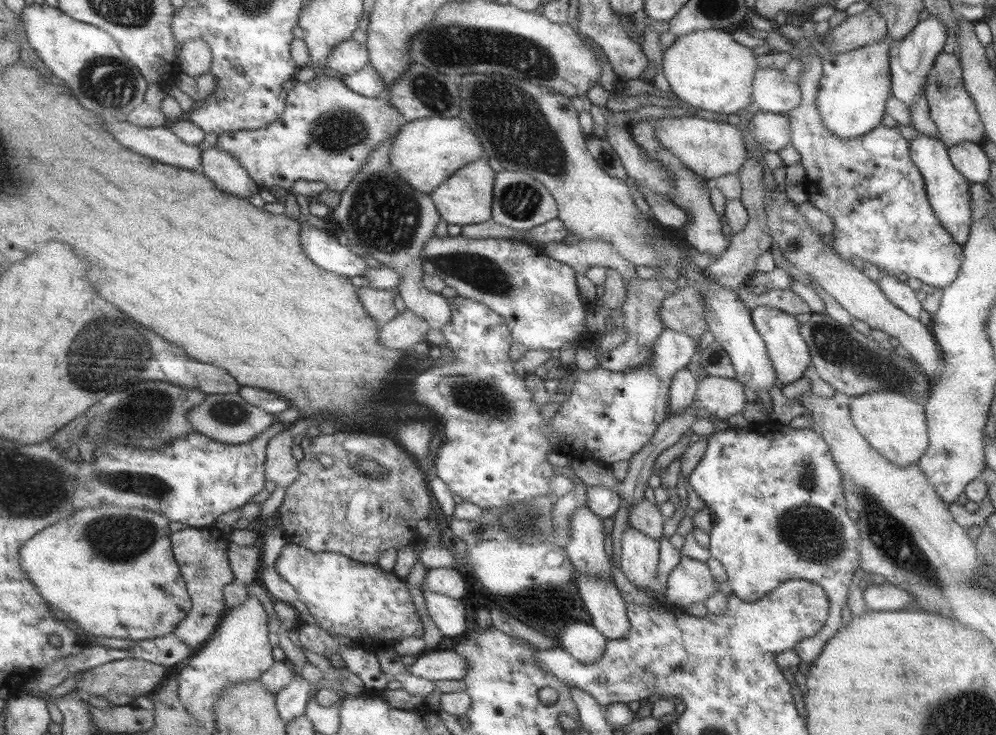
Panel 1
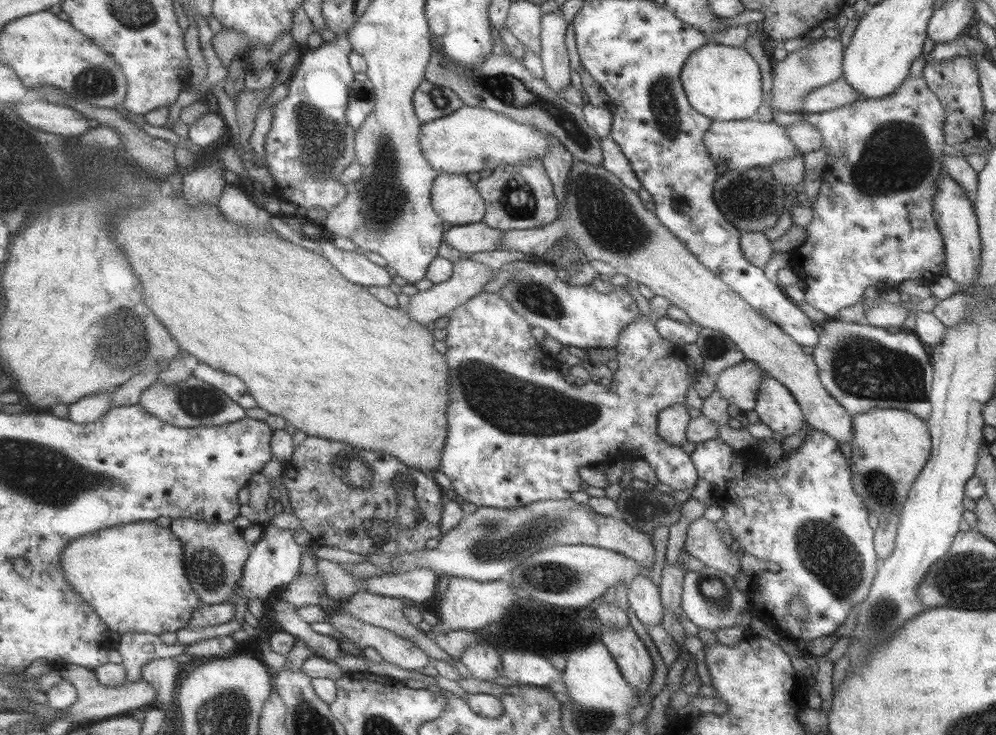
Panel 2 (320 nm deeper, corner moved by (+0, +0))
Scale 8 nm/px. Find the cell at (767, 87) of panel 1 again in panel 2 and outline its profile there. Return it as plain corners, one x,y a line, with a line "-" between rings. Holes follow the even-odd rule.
839,78
830,84
819,86
803,99
802,113
819,113
847,107
857,100
865,100
851,89
851,86

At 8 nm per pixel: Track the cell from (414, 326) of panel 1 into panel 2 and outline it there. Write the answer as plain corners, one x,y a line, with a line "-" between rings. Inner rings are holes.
461,257
461,259
452,263
452,275
447,280
439,284
433,284
431,288
412,295
411,301
405,310
415,322
423,323
427,326
427,324
431,324
441,317
449,316
458,306
463,305
470,298
482,293
483,286
489,280
492,280
491,267
475,260

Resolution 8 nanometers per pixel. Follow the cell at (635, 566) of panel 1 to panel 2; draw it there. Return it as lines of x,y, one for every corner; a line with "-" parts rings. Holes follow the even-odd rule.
647,575
635,576
626,588
628,606
642,626
662,624
664,607
660,601
660,589
655,587

